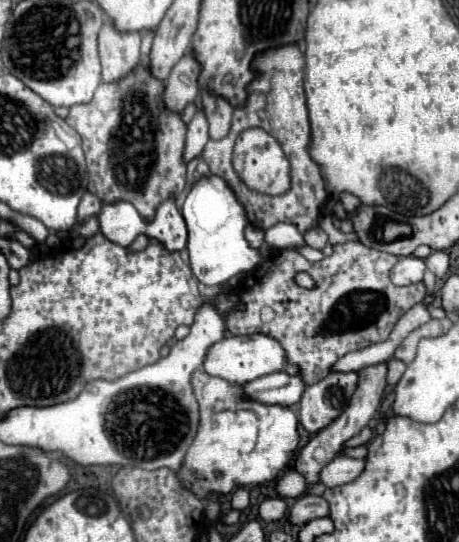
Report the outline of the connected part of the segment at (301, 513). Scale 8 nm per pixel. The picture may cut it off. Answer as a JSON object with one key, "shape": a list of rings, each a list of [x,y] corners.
{"shape":[[[304,494],[300,498],[296,498],[294,506],[290,508],[290,524],[302,526],[314,518],[322,518],[328,514],[326,510],[326,500],[322,496],[312,496],[312,494]]]}

